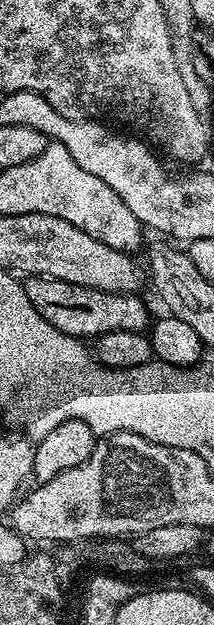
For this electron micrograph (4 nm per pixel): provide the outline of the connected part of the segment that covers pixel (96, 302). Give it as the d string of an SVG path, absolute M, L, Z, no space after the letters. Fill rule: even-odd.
M34 276L23 282L23 290L29 296L33 308L37 308L37 312L45 321L77 340L95 340L101 334L122 330L143 332L149 326L147 306L139 299L138 293L114 294L97 288L85 288L81 284L69 284L65 280Z

